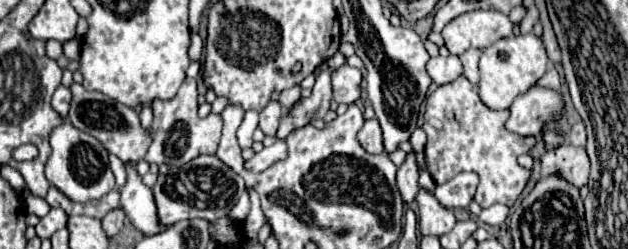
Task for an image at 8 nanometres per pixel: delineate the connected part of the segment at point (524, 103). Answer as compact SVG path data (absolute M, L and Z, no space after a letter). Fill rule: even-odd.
M531 87L525 95L519 95L511 105L511 117L505 127L519 135L539 135L545 125L559 121L565 111L561 91L547 87Z

